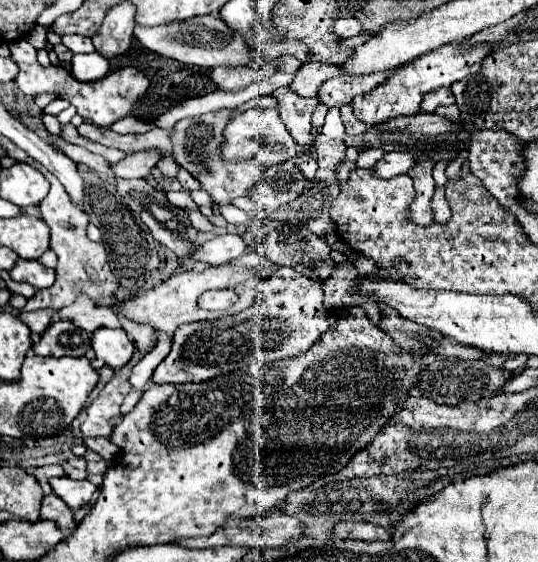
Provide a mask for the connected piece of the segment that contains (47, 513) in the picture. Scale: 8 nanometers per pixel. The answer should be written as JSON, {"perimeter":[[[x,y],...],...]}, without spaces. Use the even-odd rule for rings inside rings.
{"perimeter":[[[50,493],[44,497],[42,509],[40,509],[40,519],[50,519],[60,529],[76,527],[74,519],[72,519],[72,509],[60,497],[56,497],[56,493]]]}

